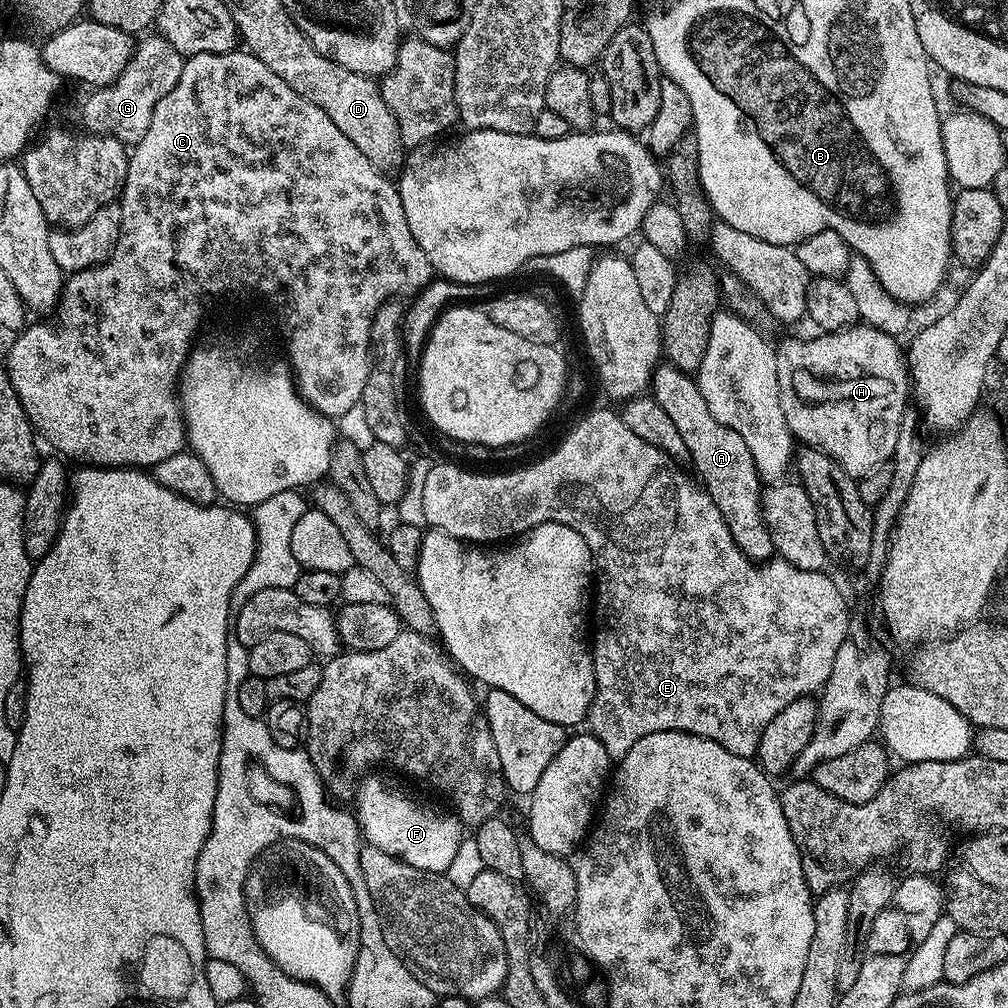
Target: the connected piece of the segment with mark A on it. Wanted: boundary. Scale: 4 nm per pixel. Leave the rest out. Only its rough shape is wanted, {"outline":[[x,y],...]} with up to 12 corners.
{"outline":[[653,368],[650,395],[674,421],[687,459],[738,550],[776,547],[762,481],[742,434],[722,426],[699,383]]}

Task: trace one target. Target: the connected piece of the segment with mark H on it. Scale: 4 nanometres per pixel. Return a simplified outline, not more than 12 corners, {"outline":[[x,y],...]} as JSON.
{"outline":[[863,322],[776,348],[801,445],[865,477],[910,404],[902,344]]}

